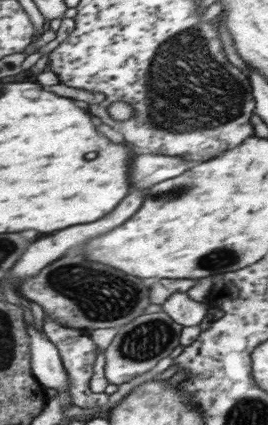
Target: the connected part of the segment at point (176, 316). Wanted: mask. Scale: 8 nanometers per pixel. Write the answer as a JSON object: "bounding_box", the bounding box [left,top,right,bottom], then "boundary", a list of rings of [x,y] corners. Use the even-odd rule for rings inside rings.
{"bounding_box":[163,292,209,327],"boundary":[[[178,292],[164,302],[163,312],[184,327],[199,326],[209,315],[208,304],[208,301],[196,302],[188,293]]]}

